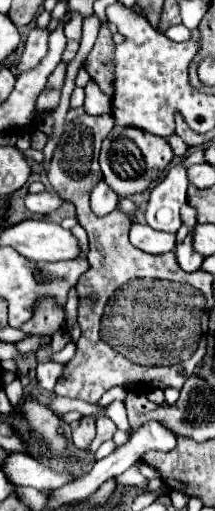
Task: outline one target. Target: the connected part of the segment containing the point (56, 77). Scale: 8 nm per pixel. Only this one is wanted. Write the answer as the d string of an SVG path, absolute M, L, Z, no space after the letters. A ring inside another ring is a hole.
M58 64L56 66L56 70L48 76L48 88L62 88L62 84L64 84L64 74L66 74L66 68L64 68L64 64Z

